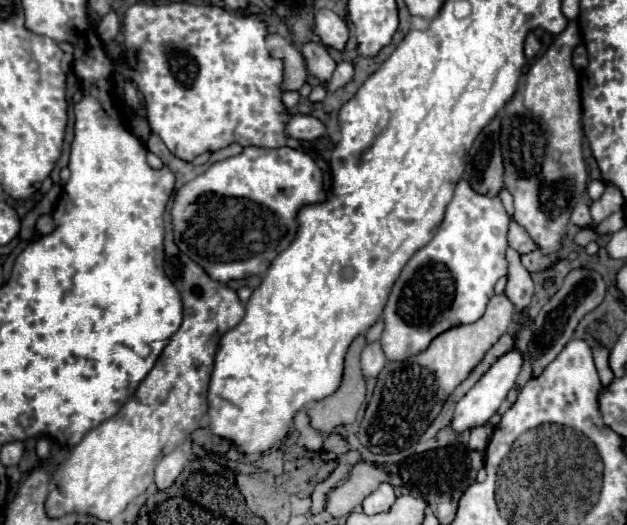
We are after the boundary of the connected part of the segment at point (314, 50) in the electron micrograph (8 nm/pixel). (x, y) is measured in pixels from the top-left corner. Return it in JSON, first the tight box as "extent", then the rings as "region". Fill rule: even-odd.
{"extent":[301,42,335,82],"region":[[[307,42],[301,46],[301,52],[307,60],[307,70],[321,82],[327,82],[335,70],[335,60],[321,42]]]}

